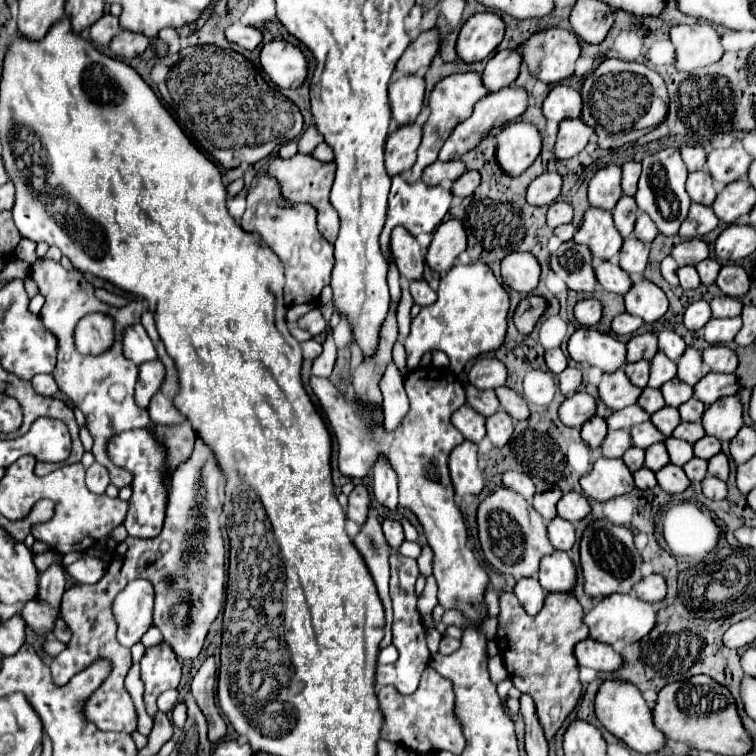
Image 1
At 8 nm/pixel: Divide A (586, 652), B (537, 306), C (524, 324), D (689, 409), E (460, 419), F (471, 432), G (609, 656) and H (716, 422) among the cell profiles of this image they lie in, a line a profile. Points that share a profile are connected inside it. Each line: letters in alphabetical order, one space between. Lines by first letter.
A G
B C
D
E F
H

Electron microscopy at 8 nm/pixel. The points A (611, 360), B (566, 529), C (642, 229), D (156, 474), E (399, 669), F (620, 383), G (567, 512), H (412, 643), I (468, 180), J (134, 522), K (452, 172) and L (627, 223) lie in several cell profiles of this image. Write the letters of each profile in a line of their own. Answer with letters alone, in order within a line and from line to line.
A
B
C
D J
E H
F
G
I
K
L

